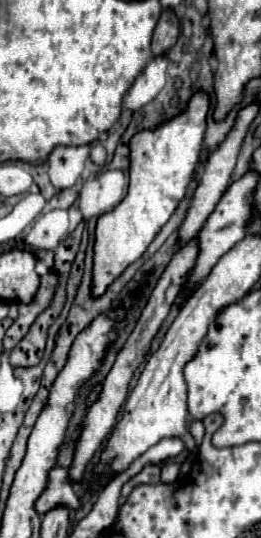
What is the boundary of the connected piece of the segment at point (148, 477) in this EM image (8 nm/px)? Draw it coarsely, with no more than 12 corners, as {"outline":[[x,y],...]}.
{"outline":[[161,463],[145,465],[123,489],[125,499],[137,485],[161,481]]}

